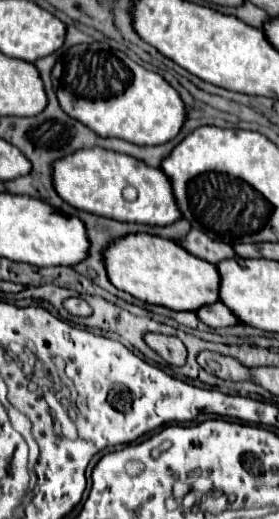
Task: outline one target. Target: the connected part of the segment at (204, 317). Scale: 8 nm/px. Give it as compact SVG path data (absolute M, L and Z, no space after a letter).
M213 302L211 306L201 306L195 316L207 324L209 328L221 328L221 326L233 326L237 324L237 318L221 304L221 302Z

